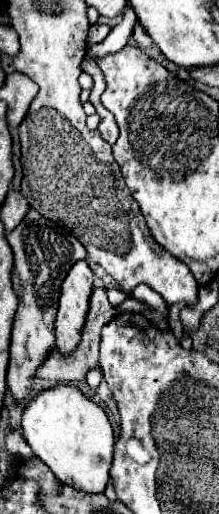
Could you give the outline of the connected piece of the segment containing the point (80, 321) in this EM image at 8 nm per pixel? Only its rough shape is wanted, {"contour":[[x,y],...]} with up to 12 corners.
{"contour":[[80,260],[60,288],[56,348],[78,348],[94,274]]}

